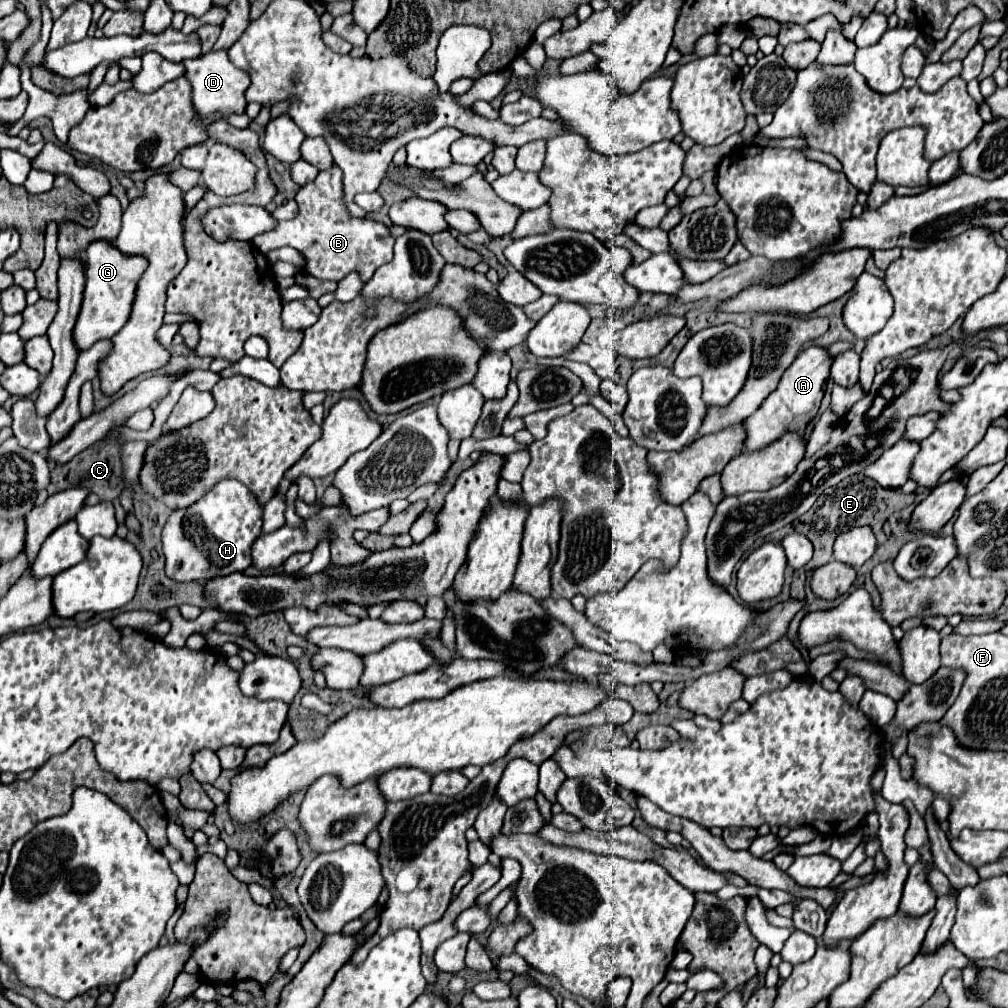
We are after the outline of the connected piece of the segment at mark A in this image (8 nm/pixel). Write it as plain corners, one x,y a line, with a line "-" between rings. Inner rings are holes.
808,347
794,359
794,363
784,371
778,387
764,399
764,403
750,417
742,421
742,429
746,433
742,443
742,453
760,451
788,431
806,429
806,425
816,417
820,409
820,401
824,397
826,381
830,375
830,363
832,357
826,353
826,349
820,347

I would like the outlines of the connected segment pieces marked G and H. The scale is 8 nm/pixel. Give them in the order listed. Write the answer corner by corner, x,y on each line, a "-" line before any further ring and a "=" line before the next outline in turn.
98,239
86,247
86,291
74,327
74,339
80,351
90,349
98,339
114,337
126,325
132,313
138,281
148,267
146,261
148,259
142,255
124,255
114,241
110,243
106,239
=
226,479
198,503
172,511
162,529
166,575
174,581
200,581
250,567
250,545
262,529
262,507
244,483

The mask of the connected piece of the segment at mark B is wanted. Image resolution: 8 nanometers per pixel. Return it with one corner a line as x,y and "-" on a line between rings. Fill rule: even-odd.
332,165
326,171
320,171
318,177
304,185
296,193
296,201
300,207
300,215
292,221
282,221
274,231
256,235
254,245
266,253
266,247
290,245
304,253
308,259
308,273
316,279
332,279
340,281
350,271
358,271
364,281
372,277
372,273
392,259
394,237
388,229
378,221
370,219
354,219
348,215
346,205
342,203
342,171
338,165

